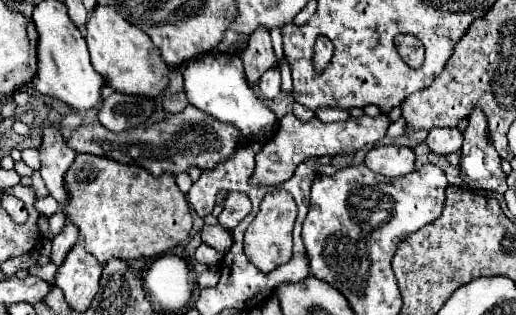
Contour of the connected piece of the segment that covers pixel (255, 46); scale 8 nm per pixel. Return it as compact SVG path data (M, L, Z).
M258 27L256 31L252 31L250 47L242 55L242 61L244 61L248 83L256 83L260 79L260 73L264 73L264 69L270 69L272 65L276 65L276 55L272 49L268 29Z

